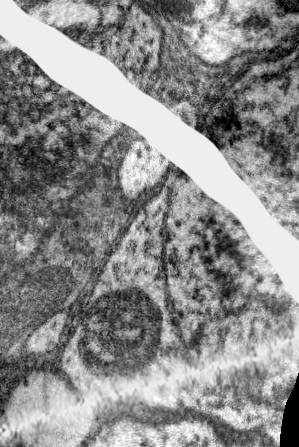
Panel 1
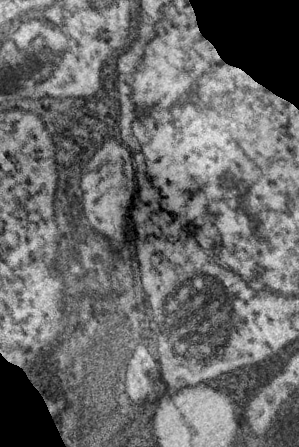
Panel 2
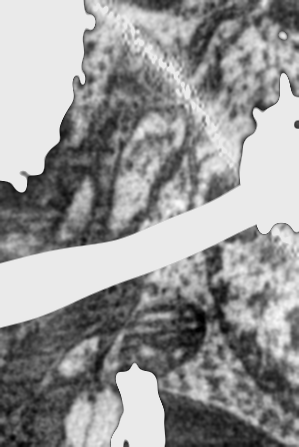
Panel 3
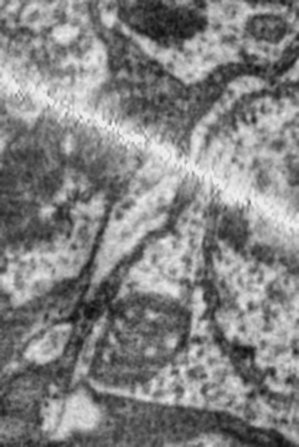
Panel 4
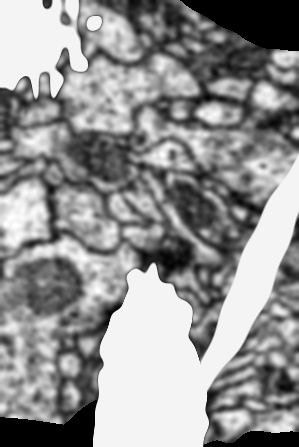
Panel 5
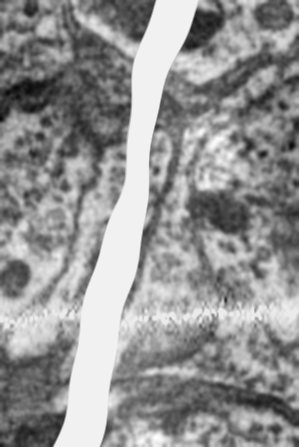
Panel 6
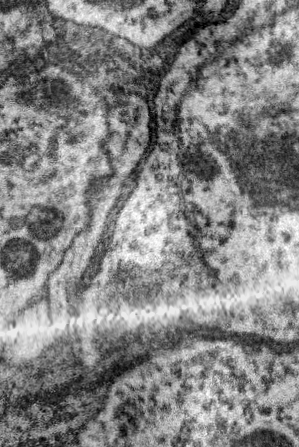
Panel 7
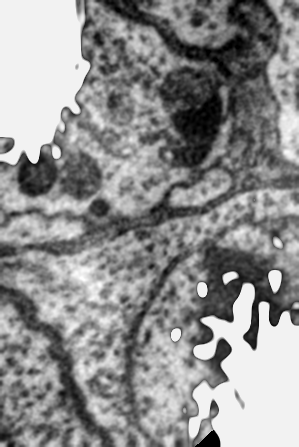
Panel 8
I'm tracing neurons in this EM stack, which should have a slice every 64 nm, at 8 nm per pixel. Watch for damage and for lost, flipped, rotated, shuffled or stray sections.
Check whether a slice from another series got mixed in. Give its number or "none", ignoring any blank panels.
5

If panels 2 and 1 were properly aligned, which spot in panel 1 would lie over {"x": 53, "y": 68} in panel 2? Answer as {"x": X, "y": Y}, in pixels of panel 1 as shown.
{"x": 194, "y": 23}

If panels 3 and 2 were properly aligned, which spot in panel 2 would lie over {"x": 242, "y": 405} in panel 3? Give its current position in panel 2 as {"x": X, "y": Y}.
{"x": 294, "y": 324}

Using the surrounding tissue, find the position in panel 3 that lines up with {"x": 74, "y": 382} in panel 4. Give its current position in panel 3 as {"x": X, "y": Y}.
{"x": 97, "y": 390}

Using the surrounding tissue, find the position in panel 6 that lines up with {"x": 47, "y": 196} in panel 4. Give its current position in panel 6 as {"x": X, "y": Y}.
{"x": 12, "y": 185}

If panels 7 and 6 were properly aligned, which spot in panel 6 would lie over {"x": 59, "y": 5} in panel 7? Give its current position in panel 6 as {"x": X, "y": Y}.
{"x": 84, "y": 16}

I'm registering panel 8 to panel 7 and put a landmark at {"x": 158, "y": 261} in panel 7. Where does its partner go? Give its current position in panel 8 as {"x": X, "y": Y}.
{"x": 113, "y": 290}

